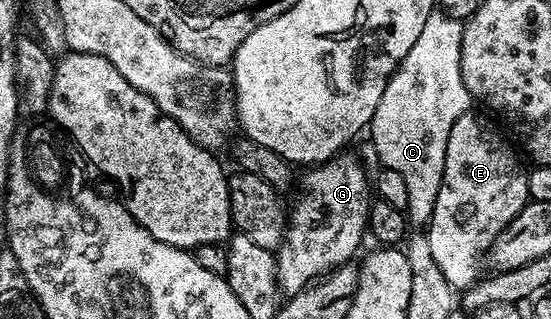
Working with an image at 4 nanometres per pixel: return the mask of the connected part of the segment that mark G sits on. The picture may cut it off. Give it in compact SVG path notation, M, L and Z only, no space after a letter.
M341 152L328 162L305 169L299 175L300 195L286 214L284 241L275 251L276 279L280 293L291 296L311 282L329 274L337 266L353 261L360 241L366 238L370 205L370 174L349 152Z

